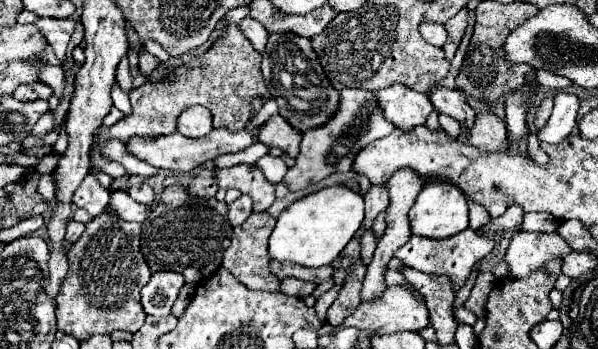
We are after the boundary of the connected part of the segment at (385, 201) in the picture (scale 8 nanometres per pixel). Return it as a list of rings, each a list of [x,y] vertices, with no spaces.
[[[371,186],[369,194],[365,194],[365,230],[371,228],[375,216],[383,212],[389,206],[389,196],[387,188],[381,186]]]

